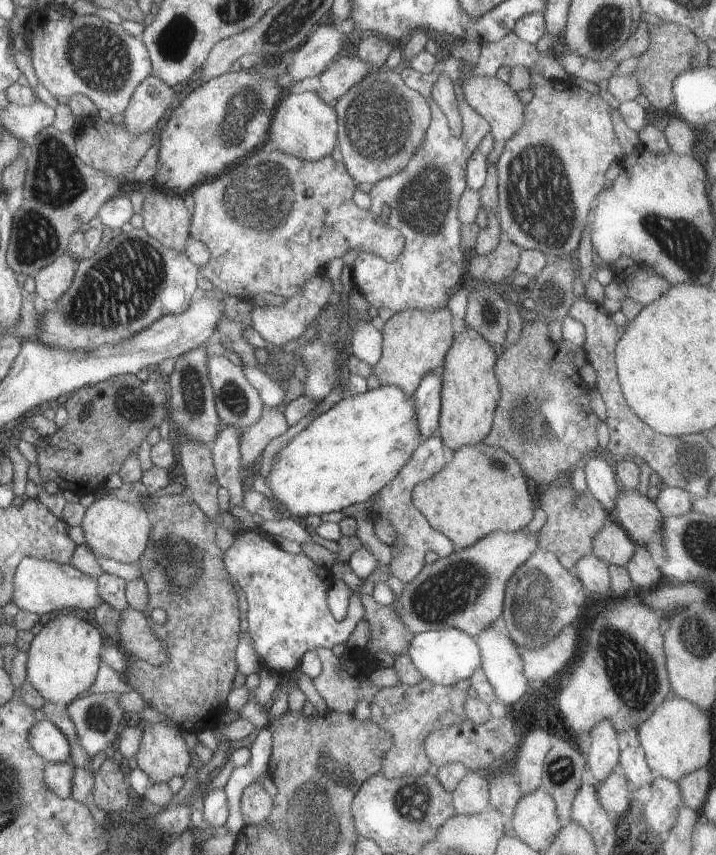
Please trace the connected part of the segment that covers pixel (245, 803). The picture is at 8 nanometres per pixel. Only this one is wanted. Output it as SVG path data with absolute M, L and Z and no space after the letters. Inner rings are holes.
M260 782L246 787L241 796L241 815L245 824L254 826L264 822L275 808L273 799Z

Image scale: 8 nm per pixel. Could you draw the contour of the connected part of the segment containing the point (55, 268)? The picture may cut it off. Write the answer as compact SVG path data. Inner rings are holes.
M66 252L46 263L46 268L38 271L34 278L33 295L42 296L48 305L53 305L74 280L74 255Z

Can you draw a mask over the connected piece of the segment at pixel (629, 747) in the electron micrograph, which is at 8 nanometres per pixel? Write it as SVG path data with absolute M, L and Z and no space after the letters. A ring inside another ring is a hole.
M624 732L624 736L618 736L618 738L624 738L624 742L628 742L624 748L622 748L622 756L620 756L620 766L624 768L625 776L628 782L632 782L632 786L644 786L645 784L652 784L655 775L652 774L646 760L645 750L634 740L634 732Z

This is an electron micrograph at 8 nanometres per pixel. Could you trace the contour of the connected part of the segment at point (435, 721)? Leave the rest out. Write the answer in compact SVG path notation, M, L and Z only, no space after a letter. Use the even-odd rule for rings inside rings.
M470 678L451 684L439 685L424 679L418 684L404 684L395 687L382 687L374 702L369 706L374 722L393 736L394 744L383 756L382 774L387 779L425 775L431 765L425 752L426 737L435 730L448 728L468 720L465 713L465 702L468 689L472 686Z

